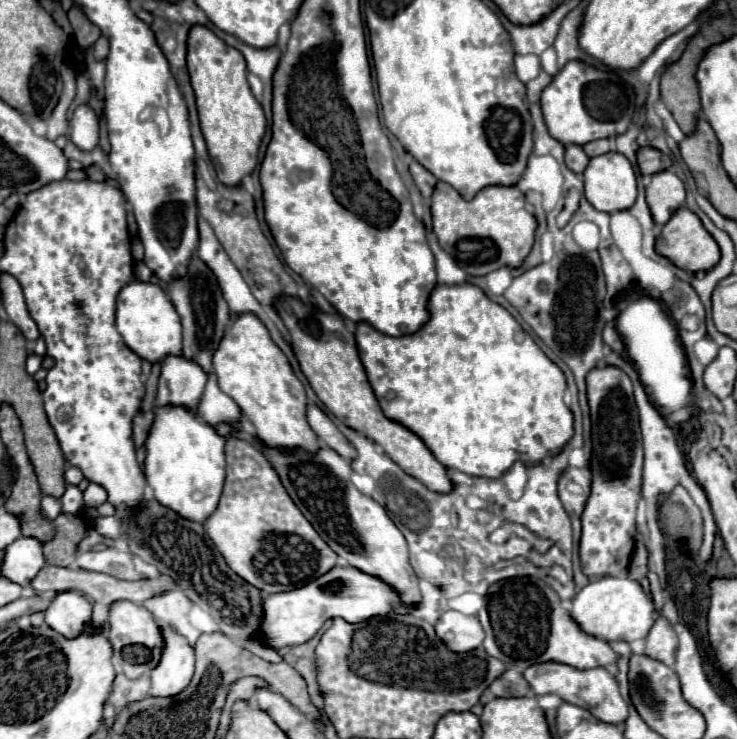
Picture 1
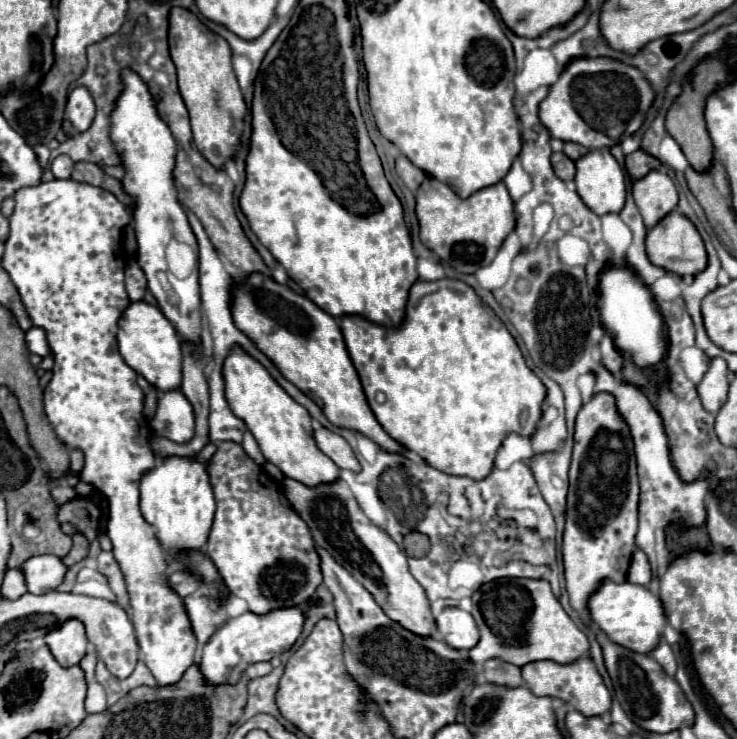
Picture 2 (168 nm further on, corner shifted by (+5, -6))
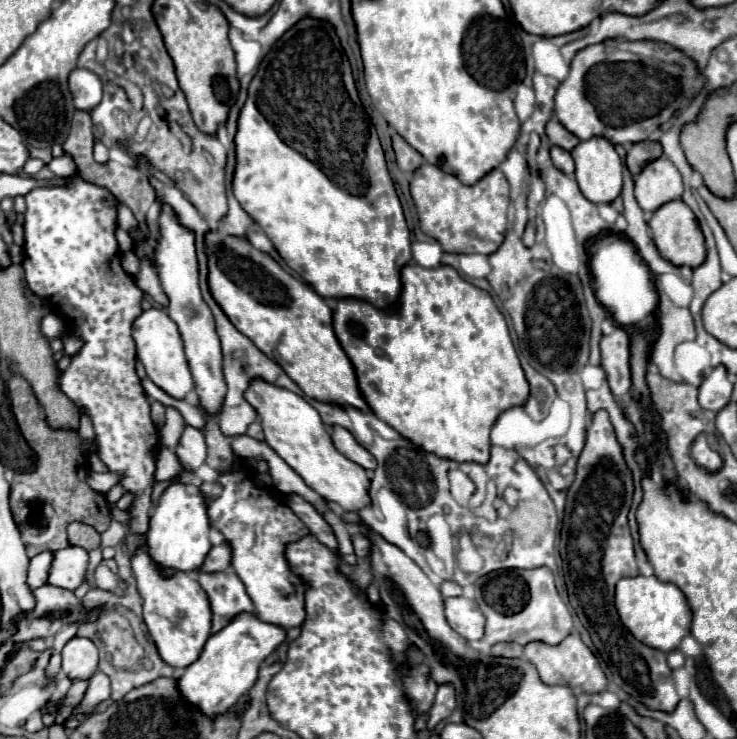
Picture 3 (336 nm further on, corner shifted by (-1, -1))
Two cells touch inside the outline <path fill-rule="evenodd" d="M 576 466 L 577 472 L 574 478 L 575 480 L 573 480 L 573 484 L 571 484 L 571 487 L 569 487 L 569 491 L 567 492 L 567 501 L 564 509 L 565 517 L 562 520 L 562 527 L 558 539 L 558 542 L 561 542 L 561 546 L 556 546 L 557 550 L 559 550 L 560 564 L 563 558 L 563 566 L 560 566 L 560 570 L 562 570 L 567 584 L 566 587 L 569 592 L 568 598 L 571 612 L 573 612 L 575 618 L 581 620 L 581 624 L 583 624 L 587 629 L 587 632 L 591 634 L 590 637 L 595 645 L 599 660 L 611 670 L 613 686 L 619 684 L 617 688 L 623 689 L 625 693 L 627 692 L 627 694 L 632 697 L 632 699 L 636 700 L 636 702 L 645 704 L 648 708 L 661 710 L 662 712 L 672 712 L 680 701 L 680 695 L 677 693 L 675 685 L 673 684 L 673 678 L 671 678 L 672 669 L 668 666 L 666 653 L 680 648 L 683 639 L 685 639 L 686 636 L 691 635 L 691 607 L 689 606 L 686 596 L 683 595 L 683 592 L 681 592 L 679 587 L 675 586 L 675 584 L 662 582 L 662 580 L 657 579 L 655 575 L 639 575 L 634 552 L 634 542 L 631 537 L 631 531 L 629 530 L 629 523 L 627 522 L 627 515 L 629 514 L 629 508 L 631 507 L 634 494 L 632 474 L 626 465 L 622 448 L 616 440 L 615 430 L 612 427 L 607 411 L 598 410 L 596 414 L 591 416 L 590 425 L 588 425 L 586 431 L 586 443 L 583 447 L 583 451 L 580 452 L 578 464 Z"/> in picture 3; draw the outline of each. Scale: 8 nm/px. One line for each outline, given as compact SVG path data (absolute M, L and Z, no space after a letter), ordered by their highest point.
M607 411L591 416L586 443L580 452L577 472L567 492L565 514L558 542L560 564L567 584L571 612L581 620L603 665L609 667L613 686L623 689L636 702L653 710L672 712L680 701L675 689L667 655L641 642L623 625L615 607L616 584L621 578L639 575L634 542L627 515L634 486L622 448L616 440Z
M655 575L621 578L616 584L614 599L623 625L637 640L651 648L669 653L680 648L683 639L691 635L691 607L675 584L662 582Z

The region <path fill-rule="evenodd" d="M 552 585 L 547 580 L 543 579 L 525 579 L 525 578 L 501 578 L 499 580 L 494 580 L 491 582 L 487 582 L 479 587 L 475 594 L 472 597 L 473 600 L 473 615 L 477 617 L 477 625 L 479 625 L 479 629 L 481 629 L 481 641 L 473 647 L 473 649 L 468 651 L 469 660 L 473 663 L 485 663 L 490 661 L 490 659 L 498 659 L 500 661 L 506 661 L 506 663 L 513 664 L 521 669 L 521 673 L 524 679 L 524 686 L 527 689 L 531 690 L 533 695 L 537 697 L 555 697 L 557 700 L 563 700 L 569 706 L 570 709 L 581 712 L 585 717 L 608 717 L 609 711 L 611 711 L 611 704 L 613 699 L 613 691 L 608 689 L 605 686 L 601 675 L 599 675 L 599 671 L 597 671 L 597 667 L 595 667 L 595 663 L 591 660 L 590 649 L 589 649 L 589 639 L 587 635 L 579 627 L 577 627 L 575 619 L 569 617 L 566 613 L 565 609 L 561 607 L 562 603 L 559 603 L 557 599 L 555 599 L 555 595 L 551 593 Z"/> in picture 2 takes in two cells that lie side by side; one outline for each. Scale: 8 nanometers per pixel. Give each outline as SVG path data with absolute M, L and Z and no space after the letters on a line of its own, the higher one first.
M501 578L479 587L472 600L481 641L468 651L469 660L483 664L498 659L520 668L534 661L569 665L589 656L587 635L577 627L575 619L569 617L551 590L547 580L531 578Z
M590 656L581 657L581 660L569 665L560 665L555 661L534 661L520 669L524 686L531 690L533 695L561 699L570 709L581 712L585 717L608 717L612 707L613 691L605 686Z

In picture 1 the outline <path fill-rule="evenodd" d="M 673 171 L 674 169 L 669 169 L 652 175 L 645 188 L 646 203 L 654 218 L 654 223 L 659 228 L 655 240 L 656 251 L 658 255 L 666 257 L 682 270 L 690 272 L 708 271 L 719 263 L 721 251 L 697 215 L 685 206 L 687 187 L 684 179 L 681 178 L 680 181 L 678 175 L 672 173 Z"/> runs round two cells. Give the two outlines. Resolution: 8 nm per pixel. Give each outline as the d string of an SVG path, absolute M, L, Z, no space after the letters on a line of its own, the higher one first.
M674 169L652 175L645 188L646 203L657 227L664 226L680 207L685 206L687 187L678 179Z
M686 206L680 207L670 217L669 222L659 227L655 241L658 255L666 257L676 267L685 271L708 271L717 265L721 258L721 251L712 235L706 231L697 215Z

